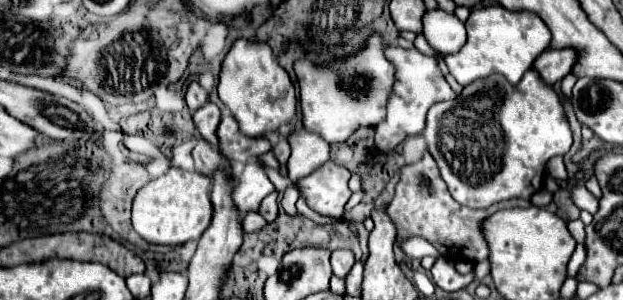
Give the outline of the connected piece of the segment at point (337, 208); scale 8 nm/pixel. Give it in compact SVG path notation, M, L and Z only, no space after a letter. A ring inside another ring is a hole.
M327 161L311 175L301 177L297 187L313 211L321 215L341 217L345 203L351 197L351 189L347 185L349 177L351 173L343 165Z

